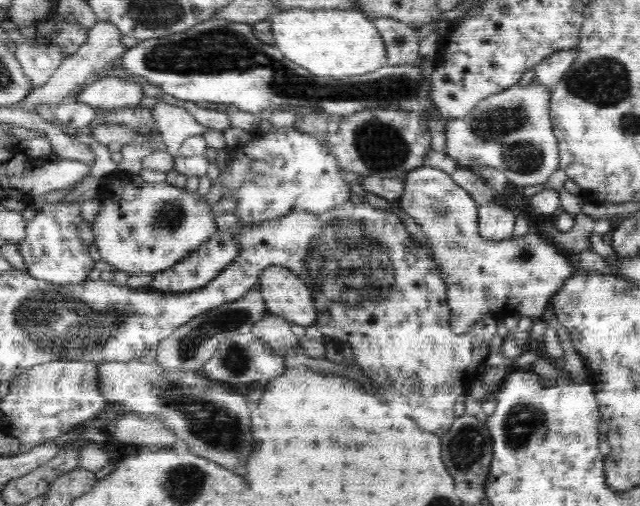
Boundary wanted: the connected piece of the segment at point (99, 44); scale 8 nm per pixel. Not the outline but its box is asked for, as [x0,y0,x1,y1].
[19,21,126,112]

